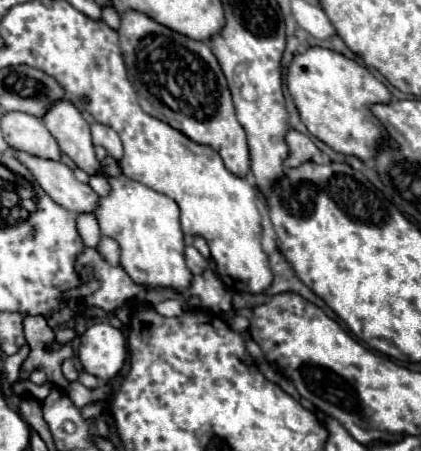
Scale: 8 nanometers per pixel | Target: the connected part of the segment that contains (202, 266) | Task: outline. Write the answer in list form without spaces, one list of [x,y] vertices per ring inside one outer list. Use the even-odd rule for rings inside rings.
[[[186,246],[186,264],[192,274],[202,274],[208,268],[204,256],[194,246]]]

